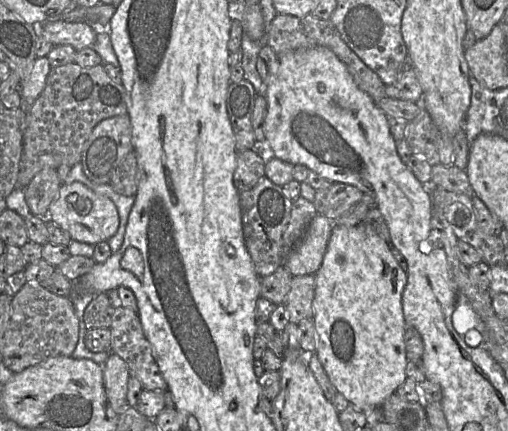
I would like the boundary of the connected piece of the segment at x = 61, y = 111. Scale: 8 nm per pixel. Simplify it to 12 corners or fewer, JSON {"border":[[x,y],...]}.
{"border":[[102,64],[51,68],[26,114],[16,187],[80,163],[105,119],[127,115]]}

